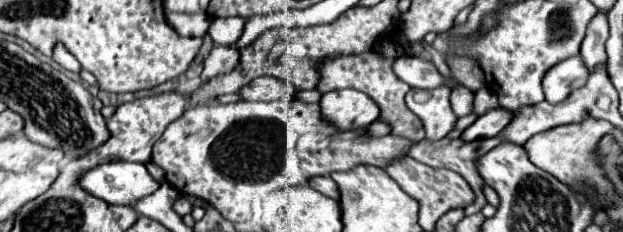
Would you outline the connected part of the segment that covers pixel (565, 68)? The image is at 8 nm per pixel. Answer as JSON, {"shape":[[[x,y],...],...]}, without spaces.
{"shape":[[[574,55],[570,59],[564,59],[562,63],[554,65],[546,75],[544,75],[544,93],[548,103],[562,103],[570,97],[572,91],[580,89],[586,85],[588,79],[588,69],[582,59],[582,55]]]}

